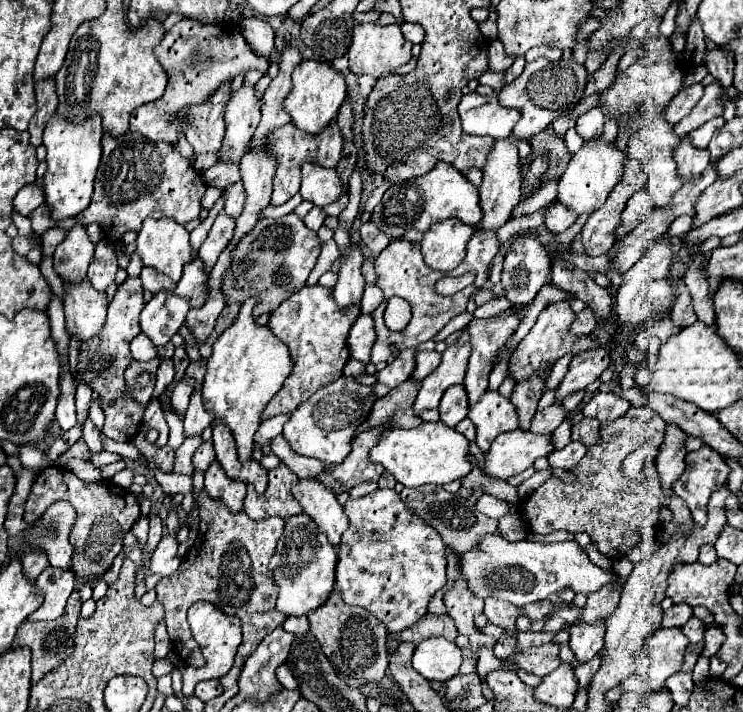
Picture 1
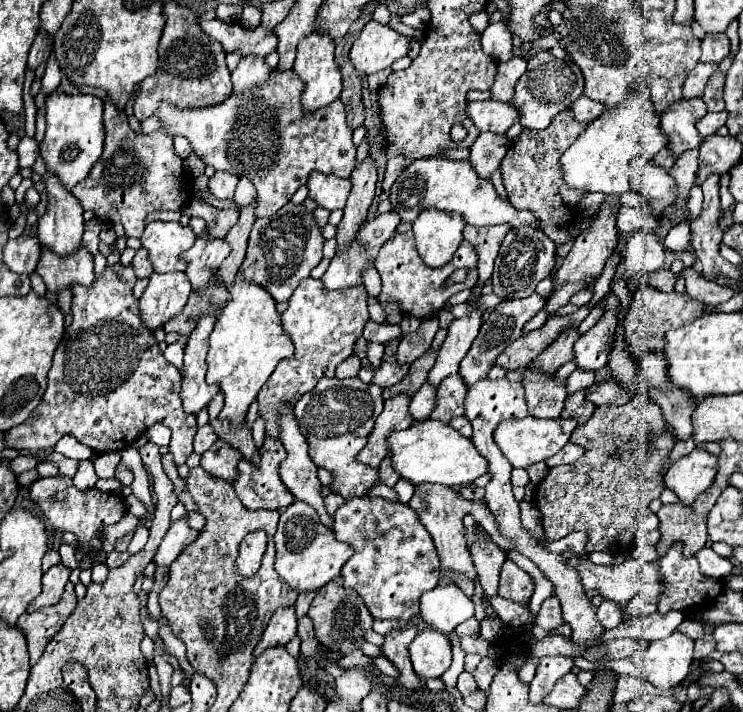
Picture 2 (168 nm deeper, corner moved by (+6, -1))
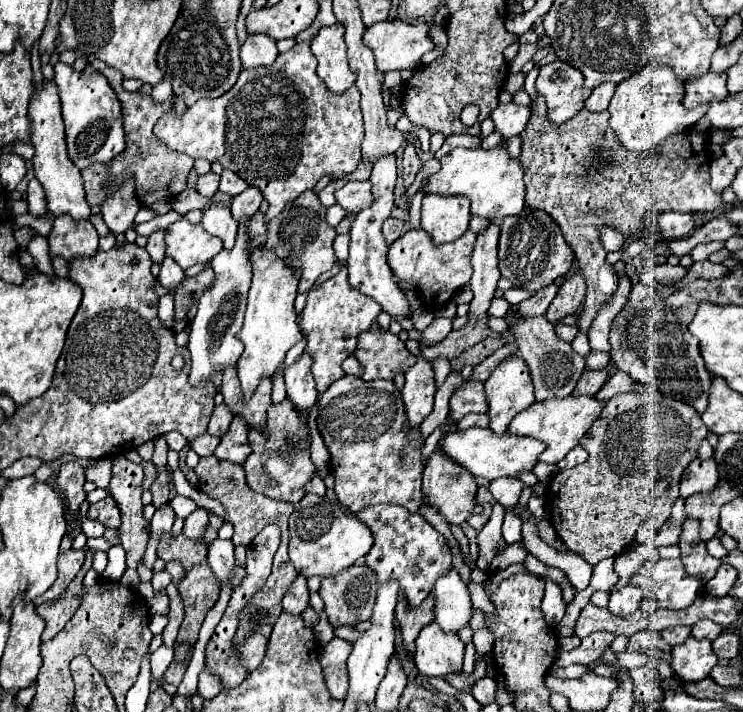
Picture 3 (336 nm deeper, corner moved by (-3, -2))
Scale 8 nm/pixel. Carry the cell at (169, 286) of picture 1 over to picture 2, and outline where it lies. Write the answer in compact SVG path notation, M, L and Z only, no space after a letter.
M139 248L135 258L133 258L133 268L135 268L135 274L137 278L149 278L151 272L153 272L153 266L149 262L149 254L145 248Z

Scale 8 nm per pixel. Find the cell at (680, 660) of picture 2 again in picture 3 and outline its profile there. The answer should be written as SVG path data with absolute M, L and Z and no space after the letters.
M688 637L684 645L672 647L670 653L672 653L672 661L670 661L672 673L684 683L702 681L718 663L718 657L714 655L708 639Z

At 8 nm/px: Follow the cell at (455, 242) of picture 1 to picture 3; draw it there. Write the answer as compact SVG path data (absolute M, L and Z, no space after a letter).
M426 195L422 201L422 229L436 245L452 243L468 231L470 201L466 197Z

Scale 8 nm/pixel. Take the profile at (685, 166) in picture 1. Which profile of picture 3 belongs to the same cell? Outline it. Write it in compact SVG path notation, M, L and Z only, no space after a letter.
M706 73L698 79L692 79L686 83L686 95L684 95L684 107L692 109L698 105L708 105L712 99L726 99L726 73Z

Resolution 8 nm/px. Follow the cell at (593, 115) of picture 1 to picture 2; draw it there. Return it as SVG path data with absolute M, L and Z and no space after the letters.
M579 96L573 106L571 106L571 112L575 116L577 122L583 122L583 124L589 124L593 118L599 118L599 114L603 112L603 104L597 102L597 100L591 100L587 96Z

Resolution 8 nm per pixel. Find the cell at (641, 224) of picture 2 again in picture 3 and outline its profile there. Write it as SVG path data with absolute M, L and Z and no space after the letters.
M666 211L666 213L660 213L658 219L658 231L662 237L666 239L682 239L682 237L688 237L696 225L696 219L694 215L688 215L688 213L672 213L672 211Z

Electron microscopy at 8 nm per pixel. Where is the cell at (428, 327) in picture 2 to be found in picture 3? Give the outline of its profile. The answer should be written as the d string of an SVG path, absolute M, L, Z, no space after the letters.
M436 317L424 331L422 331L422 339L420 339L420 347L430 347L440 343L448 333L452 331L452 319L444 319L444 317Z

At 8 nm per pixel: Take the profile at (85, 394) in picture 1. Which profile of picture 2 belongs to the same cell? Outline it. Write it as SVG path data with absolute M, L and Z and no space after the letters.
M81 462L81 464L79 464L79 472L77 472L77 476L73 478L75 487L80 490L87 490L93 488L95 482L97 482L97 476L95 476L93 464Z

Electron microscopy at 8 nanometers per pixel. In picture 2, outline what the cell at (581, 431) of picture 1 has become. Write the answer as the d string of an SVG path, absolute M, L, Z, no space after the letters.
M577 390L577 392L569 394L567 400L565 400L565 408L563 408L561 416L577 418L579 424L587 422L587 418L589 418L591 412L595 410L595 406L585 398L585 392L587 392L587 390Z

